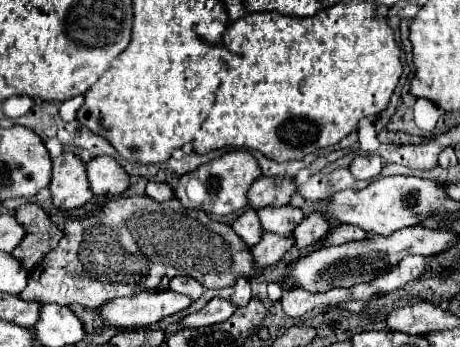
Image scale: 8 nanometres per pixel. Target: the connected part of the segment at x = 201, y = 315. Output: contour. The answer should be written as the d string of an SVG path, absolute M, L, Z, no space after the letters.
M213 297L201 311L191 313L187 317L181 319L181 327L187 329L195 329L195 327L207 327L207 325L215 325L215 323L223 323L233 315L235 307L221 297Z

